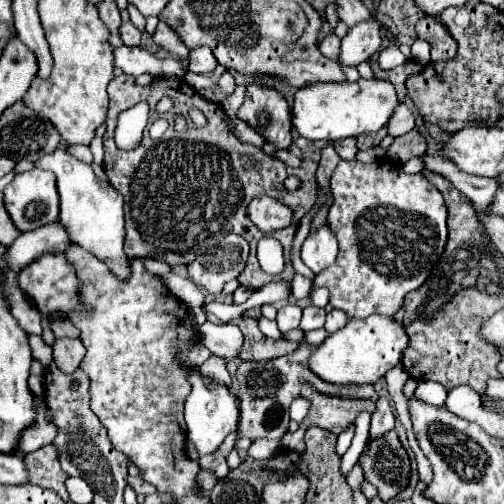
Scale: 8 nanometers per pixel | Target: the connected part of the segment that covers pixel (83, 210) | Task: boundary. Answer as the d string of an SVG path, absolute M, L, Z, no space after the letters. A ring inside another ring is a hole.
M59 142L59 146L41 160L35 162L35 167L51 170L57 176L57 190L61 196L61 214L59 220L67 228L71 242L91 250L97 258L107 262L107 266L119 276L129 276L129 264L127 256L123 252L123 196L113 190L113 187L106 180L95 176L91 164L81 162L69 152L69 142Z

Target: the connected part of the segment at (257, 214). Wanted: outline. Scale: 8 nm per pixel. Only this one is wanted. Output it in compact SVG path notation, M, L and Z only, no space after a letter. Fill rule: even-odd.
M257 196L249 204L249 218L259 230L273 232L291 224L293 210L271 196Z

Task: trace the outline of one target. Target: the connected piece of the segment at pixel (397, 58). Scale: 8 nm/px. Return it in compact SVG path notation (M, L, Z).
M393 44L393 46L387 46L387 48L383 48L381 52L379 52L379 66L383 68L383 70L391 70L391 68L395 68L395 66L399 66L399 64L403 64L407 58L401 54L401 50Z

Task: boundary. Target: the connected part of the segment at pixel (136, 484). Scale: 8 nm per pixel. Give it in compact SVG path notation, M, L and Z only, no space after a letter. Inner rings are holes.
M129 476L129 484L133 486L133 490L135 490L137 494L143 494L143 496L155 494L155 492L157 492L149 482L145 482L145 480L139 478L139 476Z

